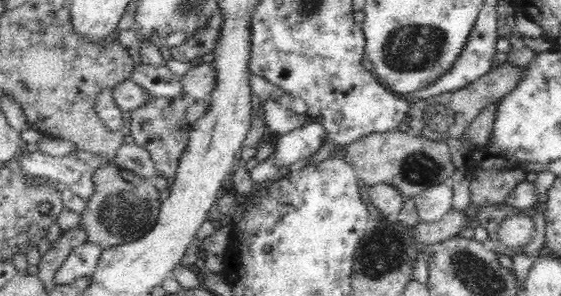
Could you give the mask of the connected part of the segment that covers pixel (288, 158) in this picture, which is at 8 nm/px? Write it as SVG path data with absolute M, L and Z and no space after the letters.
M309 122L277 138L272 154L249 172L256 187L279 177L291 164L309 158L324 144L323 126Z

